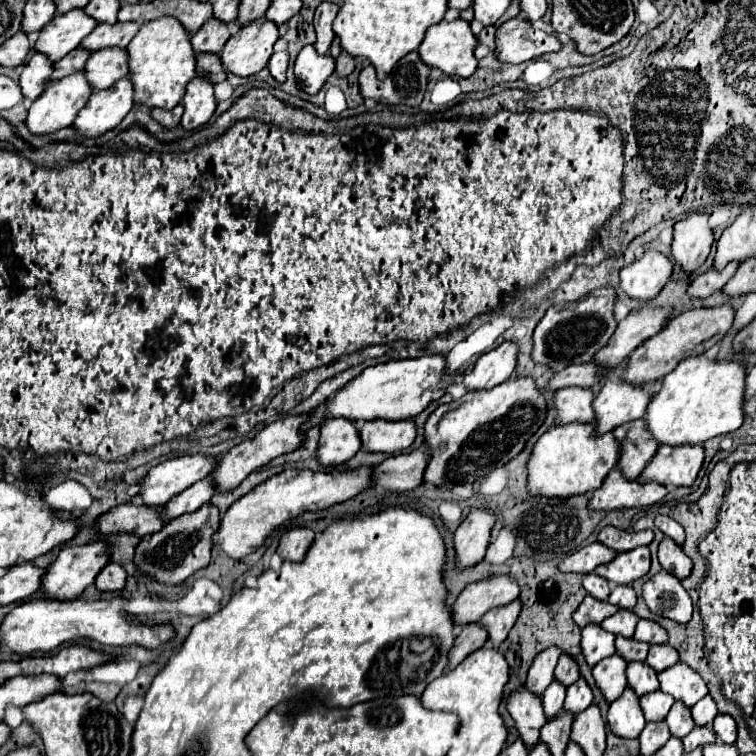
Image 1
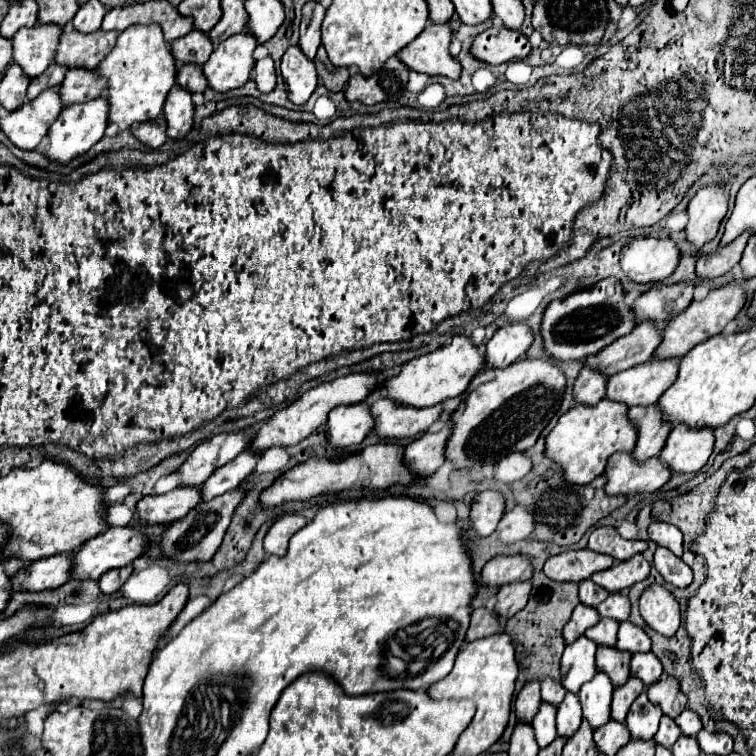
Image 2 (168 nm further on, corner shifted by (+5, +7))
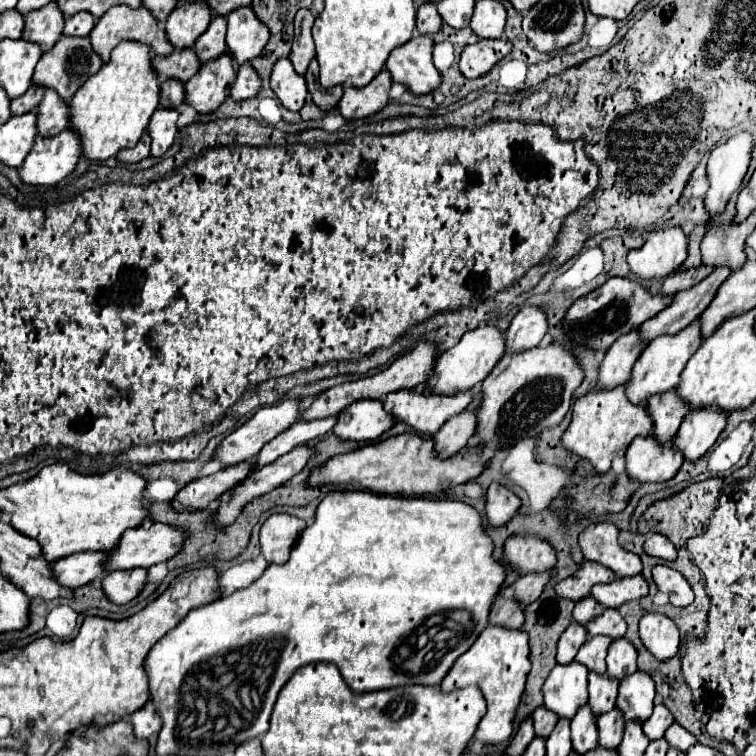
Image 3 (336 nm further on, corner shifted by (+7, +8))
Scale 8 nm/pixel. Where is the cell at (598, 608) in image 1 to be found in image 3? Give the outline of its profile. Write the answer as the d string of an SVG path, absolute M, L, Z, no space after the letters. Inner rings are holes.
M570 623L570 627L562 633L560 641L558 641L558 653L556 653L556 661L560 665L568 665L572 663L572 659L576 657L576 651L584 645L584 641L588 639L586 627Z

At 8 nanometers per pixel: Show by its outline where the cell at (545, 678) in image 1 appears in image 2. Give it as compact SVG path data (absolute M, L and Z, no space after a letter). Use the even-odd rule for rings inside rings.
M540 678L536 680L530 680L524 684L524 688L520 690L514 706L516 706L516 716L518 720L524 720L524 722L532 722L534 714L538 712L538 706L540 706Z

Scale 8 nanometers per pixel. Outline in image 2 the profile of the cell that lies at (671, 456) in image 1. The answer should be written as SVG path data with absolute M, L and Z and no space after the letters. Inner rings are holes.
M678 424L672 428L666 446L658 454L658 460L668 464L672 474L690 474L698 472L712 454L714 436L710 428L690 428Z

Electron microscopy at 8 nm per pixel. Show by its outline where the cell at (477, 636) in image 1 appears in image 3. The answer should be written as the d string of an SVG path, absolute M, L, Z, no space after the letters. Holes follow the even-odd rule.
M516 599L494 603L490 611L490 625L502 625L506 629L520 629L522 623L524 623L524 607Z

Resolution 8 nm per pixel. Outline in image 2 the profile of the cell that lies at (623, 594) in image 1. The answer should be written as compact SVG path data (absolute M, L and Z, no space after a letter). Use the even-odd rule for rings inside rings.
M612 592L602 604L598 604L598 612L602 618L624 622L630 616L630 598L622 592Z

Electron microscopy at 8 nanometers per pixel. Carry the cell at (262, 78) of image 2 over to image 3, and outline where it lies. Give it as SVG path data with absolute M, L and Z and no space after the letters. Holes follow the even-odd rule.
M242 65L238 69L238 73L236 73L236 81L232 85L230 99L234 99L234 101L250 99L250 97L258 95L258 89L260 89L260 77L258 77L258 73L250 65Z

